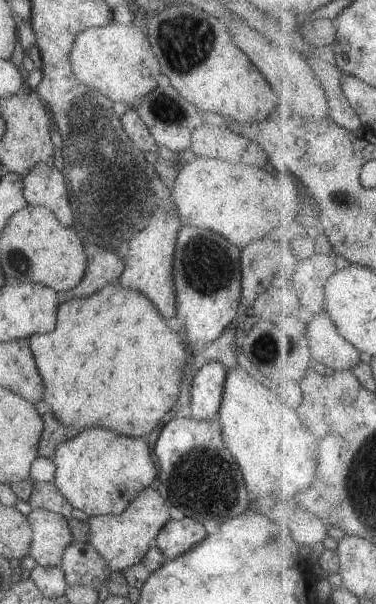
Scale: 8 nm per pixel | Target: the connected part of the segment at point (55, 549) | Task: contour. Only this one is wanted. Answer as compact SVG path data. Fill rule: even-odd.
M40 509L25 517L31 530L28 556L40 566L59 567L63 550L73 542L67 518Z

